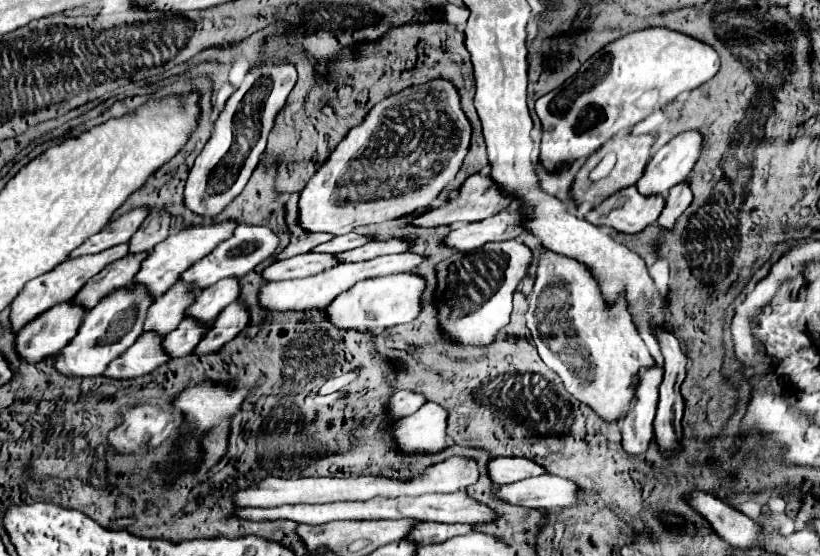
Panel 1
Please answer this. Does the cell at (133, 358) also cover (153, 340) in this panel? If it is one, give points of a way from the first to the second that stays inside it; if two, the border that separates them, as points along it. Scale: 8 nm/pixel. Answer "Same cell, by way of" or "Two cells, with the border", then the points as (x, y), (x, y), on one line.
Same cell, by way of (142, 348)

